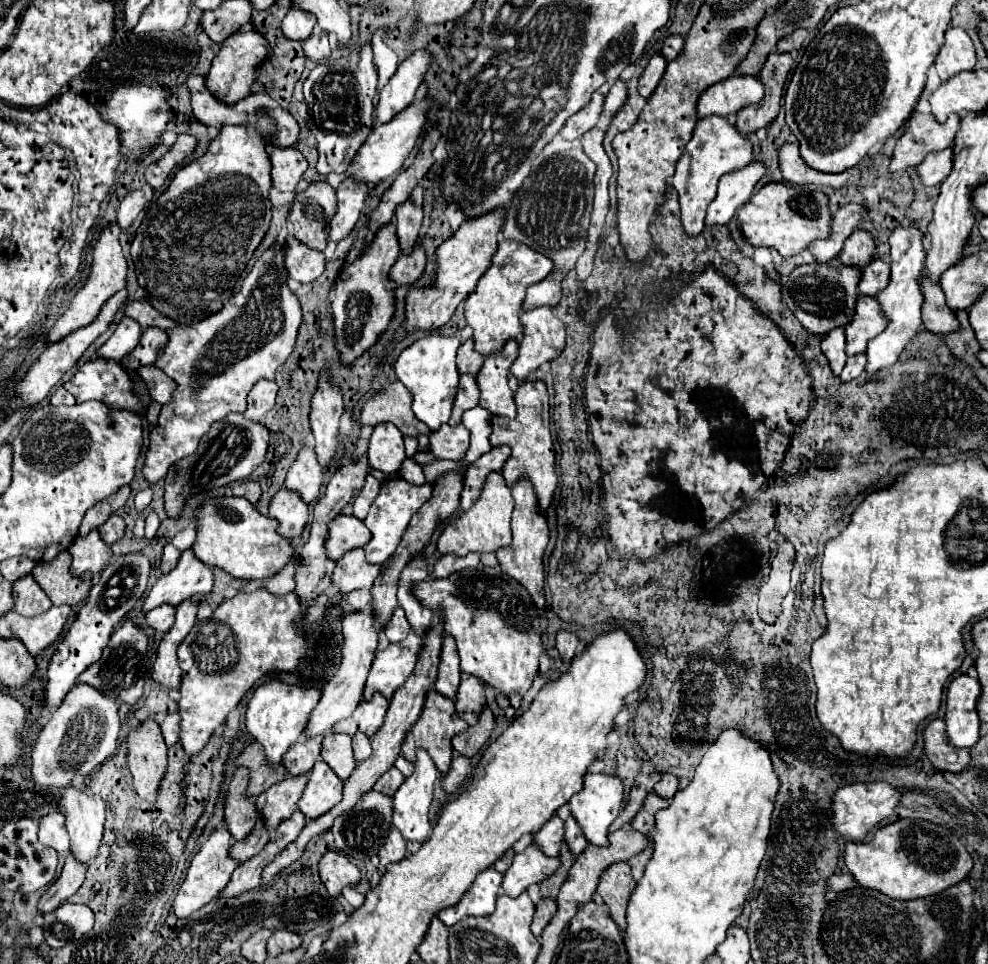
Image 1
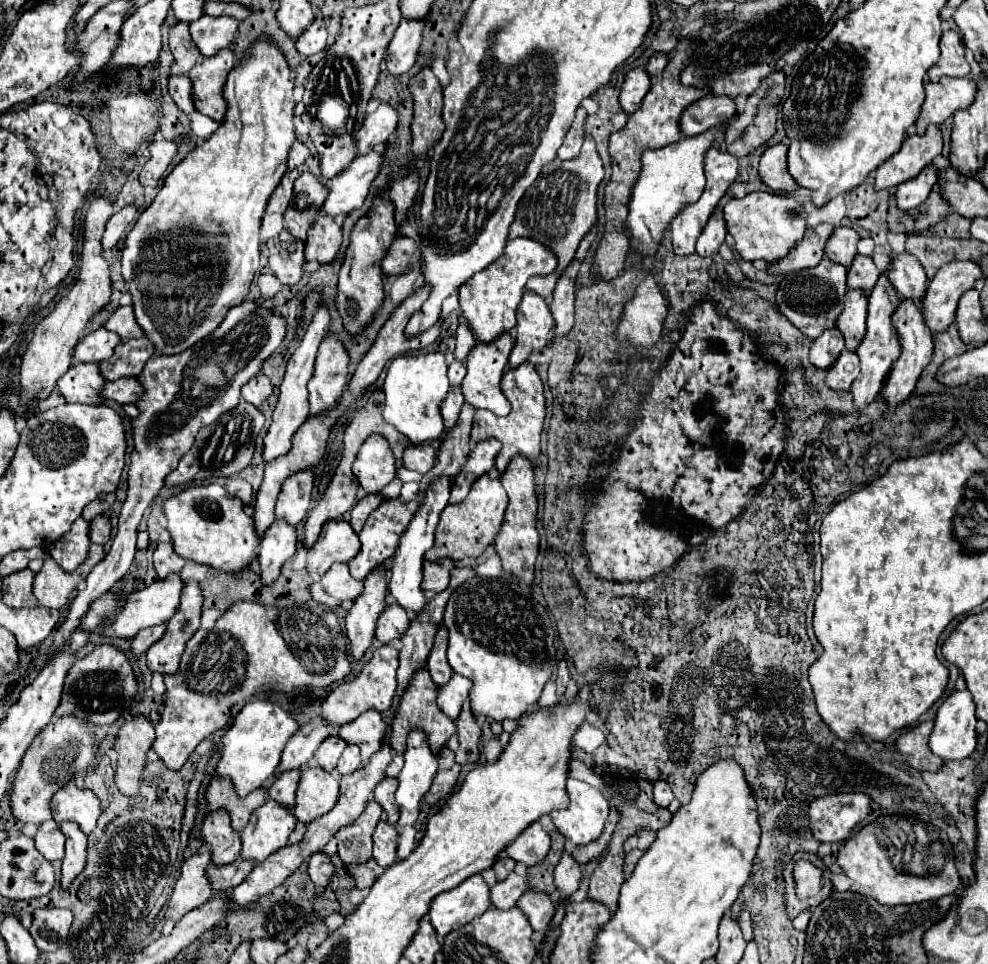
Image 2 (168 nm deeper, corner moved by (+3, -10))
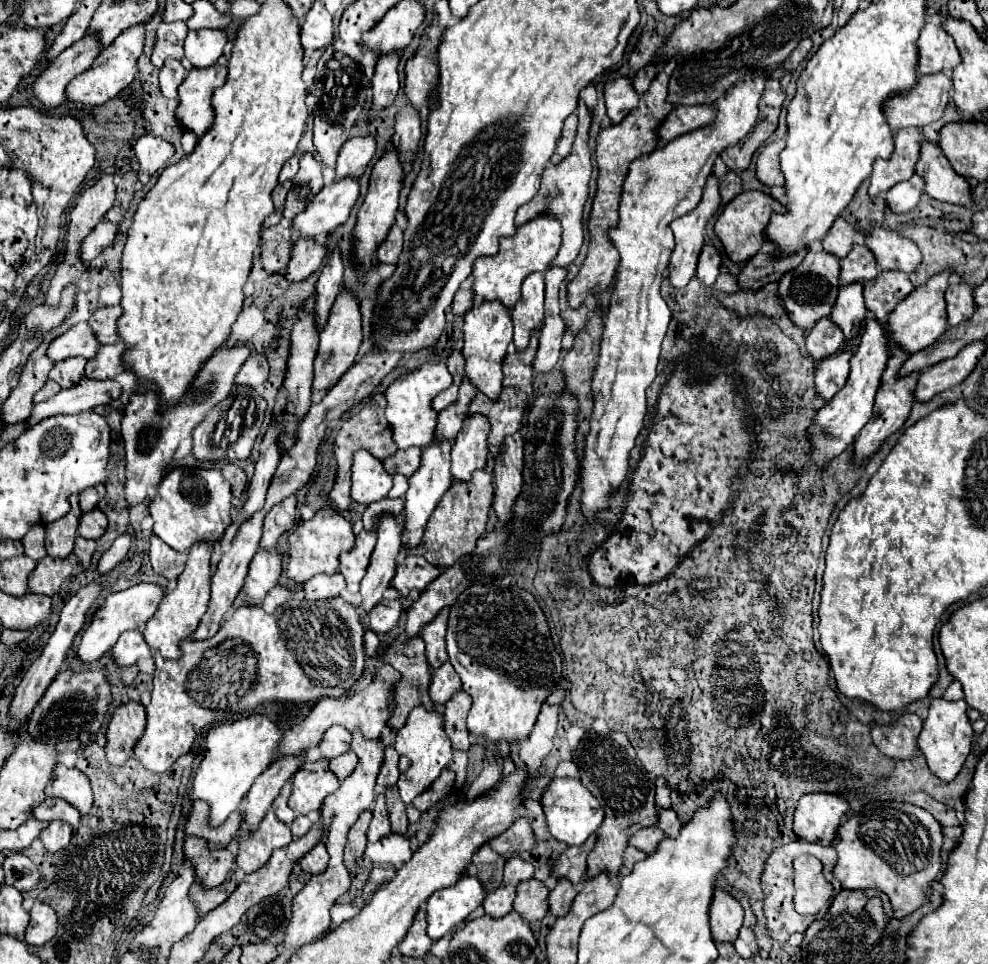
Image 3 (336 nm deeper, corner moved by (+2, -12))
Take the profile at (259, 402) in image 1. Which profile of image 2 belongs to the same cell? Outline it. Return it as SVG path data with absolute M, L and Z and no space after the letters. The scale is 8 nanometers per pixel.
M264 374L250 378L250 382L246 382L246 386L242 386L242 398L246 402L252 402L254 406L260 406L270 394L272 394L272 384Z

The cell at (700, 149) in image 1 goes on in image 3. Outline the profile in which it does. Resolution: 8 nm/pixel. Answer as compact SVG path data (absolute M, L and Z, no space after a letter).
M711 174L707 178L707 184L705 184L705 192L703 192L703 198L701 202L697 204L695 210L691 210L687 216L681 216L677 220L671 222L671 230L675 234L675 250L671 254L671 262L669 262L669 282L675 286L675 288L683 288L689 284L689 280L695 276L695 268L697 268L697 258L699 258L699 252L705 244L705 226L709 222L709 218L717 212L719 204L721 204L721 194L719 194L719 186L721 186L721 180Z

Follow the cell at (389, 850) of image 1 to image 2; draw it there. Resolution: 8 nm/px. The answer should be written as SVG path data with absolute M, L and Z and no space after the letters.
M380 820L374 832L374 858L380 866L390 866L396 862L396 842L398 830L390 826L386 820Z

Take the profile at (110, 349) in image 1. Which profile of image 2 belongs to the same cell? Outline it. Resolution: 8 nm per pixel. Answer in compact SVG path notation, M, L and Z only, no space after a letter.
M98 328L94 332L84 334L78 340L78 346L74 348L72 360L78 360L78 362L100 362L100 360L106 360L106 358L110 358L114 354L114 348L120 342L122 340L116 334L112 334L110 330Z

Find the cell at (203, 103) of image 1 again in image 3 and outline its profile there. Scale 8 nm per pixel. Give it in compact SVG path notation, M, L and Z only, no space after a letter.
M167 60L167 64L163 66L163 70L159 72L159 80L161 80L161 94L173 100L179 100L177 88L181 86L181 82L185 80L187 70L181 66L179 60Z

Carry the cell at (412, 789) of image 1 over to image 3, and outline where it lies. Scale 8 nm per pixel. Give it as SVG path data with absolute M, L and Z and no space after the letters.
M413 708L409 718L407 718L407 724L403 726L403 730L397 732L393 748L397 750L397 754L407 756L411 760L411 766L399 776L399 782L397 782L403 804L411 804L411 800L415 796L419 796L423 790L427 790L431 786L431 782L449 764L451 754L453 754L451 742L447 740L447 734L443 730L443 714L441 714L441 710L429 712L425 708Z

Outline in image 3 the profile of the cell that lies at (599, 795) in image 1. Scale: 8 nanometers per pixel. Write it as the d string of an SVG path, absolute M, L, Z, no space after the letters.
M575 778L551 780L551 784L547 786L547 790L543 794L541 804L543 804L549 832L553 834L553 838L557 838L559 842L565 842L569 846L581 846L595 830L599 830L601 822L605 820L605 812L603 812L603 806L599 804L599 800L595 796L591 796L591 792Z

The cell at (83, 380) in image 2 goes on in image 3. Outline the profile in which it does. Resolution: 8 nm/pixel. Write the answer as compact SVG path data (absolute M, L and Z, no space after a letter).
M71 358L55 362L55 368L49 372L49 378L55 380L61 388L73 388L85 374L87 360L83 358Z

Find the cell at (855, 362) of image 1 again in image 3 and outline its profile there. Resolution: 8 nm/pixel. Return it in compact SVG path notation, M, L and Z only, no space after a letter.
M841 350L819 362L815 370L815 386L825 400L831 400L847 384L851 356L851 350Z

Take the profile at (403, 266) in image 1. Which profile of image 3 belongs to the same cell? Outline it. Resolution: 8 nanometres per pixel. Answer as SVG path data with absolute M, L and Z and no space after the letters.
M395 224L387 240L377 248L377 260L383 264L397 264L401 250L403 250L403 230Z

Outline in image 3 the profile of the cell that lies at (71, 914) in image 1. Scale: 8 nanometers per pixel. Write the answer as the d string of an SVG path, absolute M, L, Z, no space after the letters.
M35 902L35 906L31 908L31 920L29 920L29 926L25 932L27 944L31 944L31 946L47 944L49 940L55 938L57 926L59 926L59 920L57 920L55 910L47 904Z

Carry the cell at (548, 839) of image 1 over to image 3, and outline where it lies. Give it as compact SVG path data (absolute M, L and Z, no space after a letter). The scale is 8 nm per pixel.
M521 818L521 820L515 820L515 824L507 832L493 838L489 842L489 846L497 854L511 858L513 854L523 854L523 852L535 850L537 848L537 836L535 836L531 824L525 818Z

